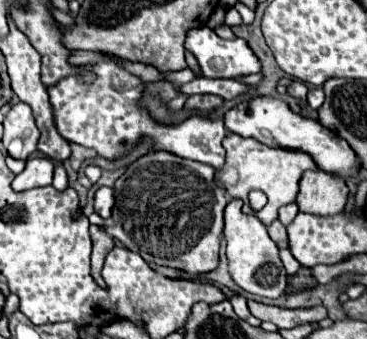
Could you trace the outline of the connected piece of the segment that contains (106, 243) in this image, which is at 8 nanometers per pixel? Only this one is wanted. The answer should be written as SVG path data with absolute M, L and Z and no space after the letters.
M91 225L91 239L93 239L93 253L91 253L91 275L93 279L103 285L103 277L101 277L101 267L105 261L105 255L115 247L113 237L107 235L105 227L99 225Z

